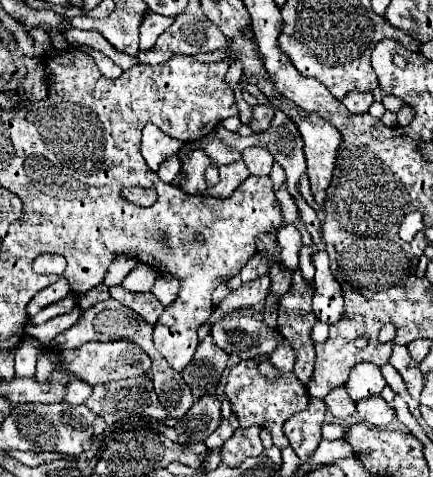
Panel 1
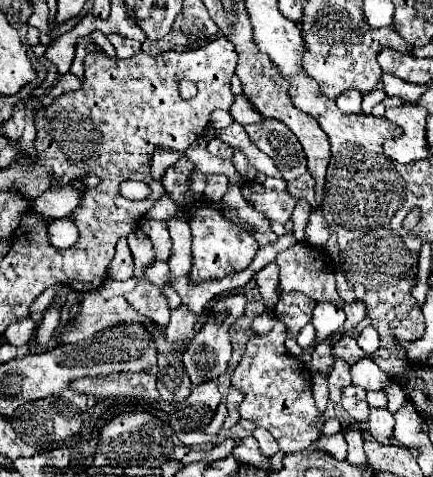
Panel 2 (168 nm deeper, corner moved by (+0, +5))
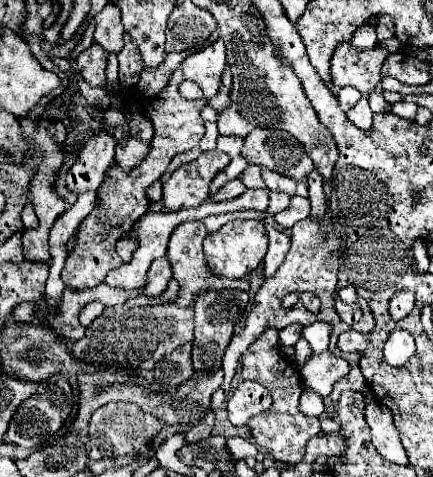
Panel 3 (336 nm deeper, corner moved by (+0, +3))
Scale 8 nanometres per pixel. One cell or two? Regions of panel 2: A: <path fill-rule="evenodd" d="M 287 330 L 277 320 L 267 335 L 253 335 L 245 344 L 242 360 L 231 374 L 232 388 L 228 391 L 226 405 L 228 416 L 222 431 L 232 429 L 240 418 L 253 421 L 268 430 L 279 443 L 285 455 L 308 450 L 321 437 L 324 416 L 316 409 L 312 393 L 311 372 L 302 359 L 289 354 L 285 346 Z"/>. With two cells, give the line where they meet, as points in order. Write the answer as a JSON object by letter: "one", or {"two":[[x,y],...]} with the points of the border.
{"A":{"two":[[232,388],[237,388],[243,395],[238,408],[240,417]]}}

